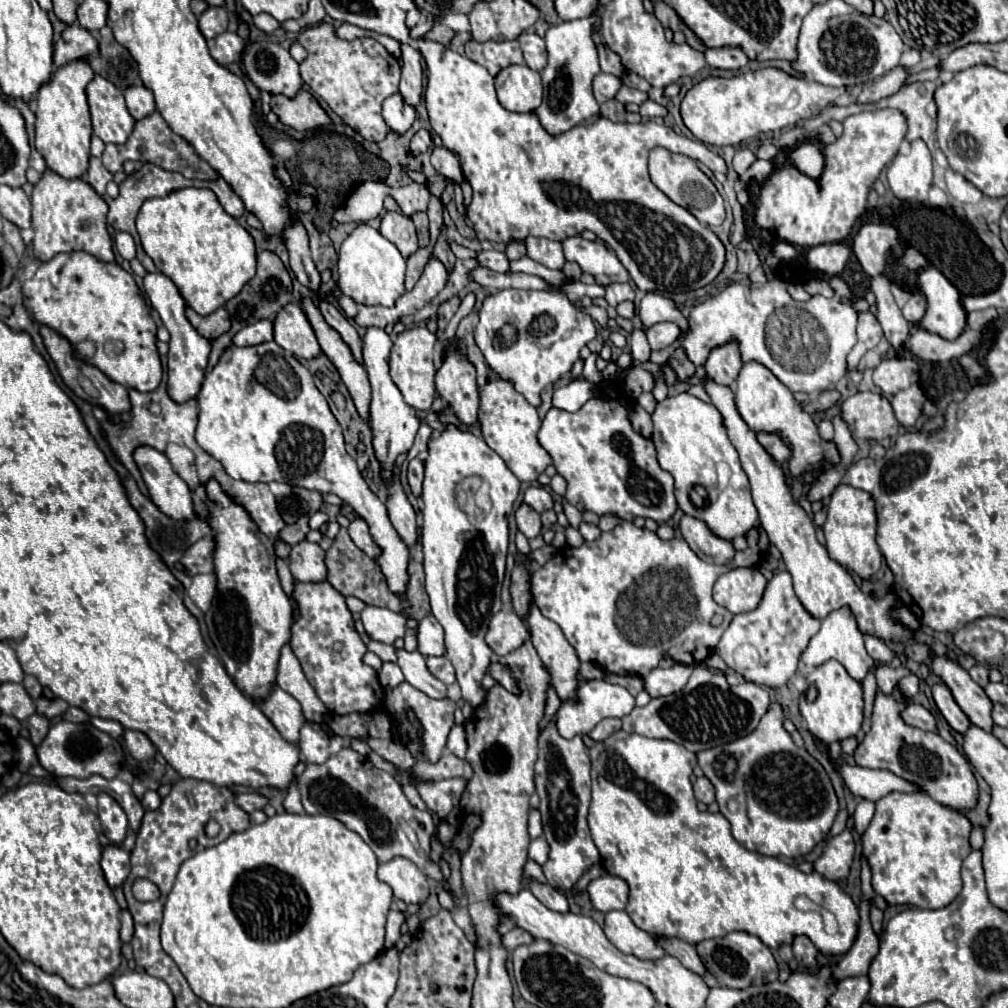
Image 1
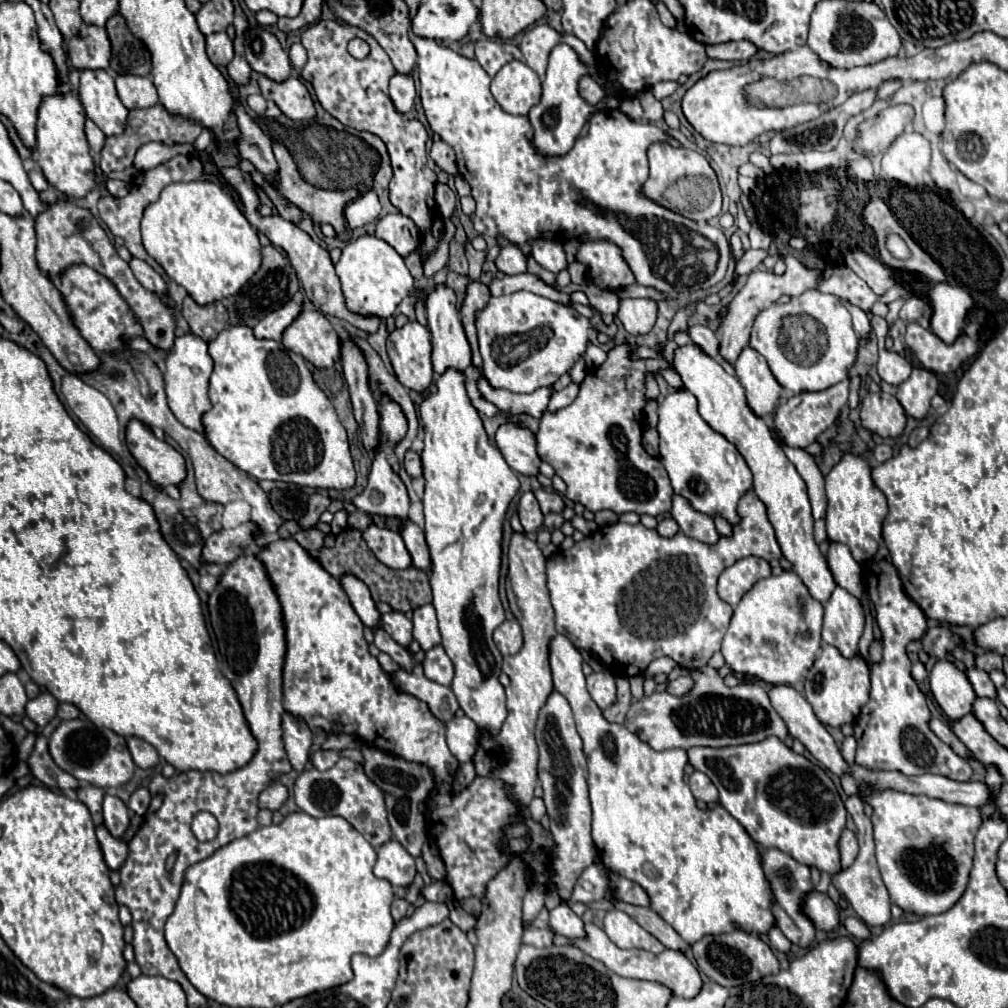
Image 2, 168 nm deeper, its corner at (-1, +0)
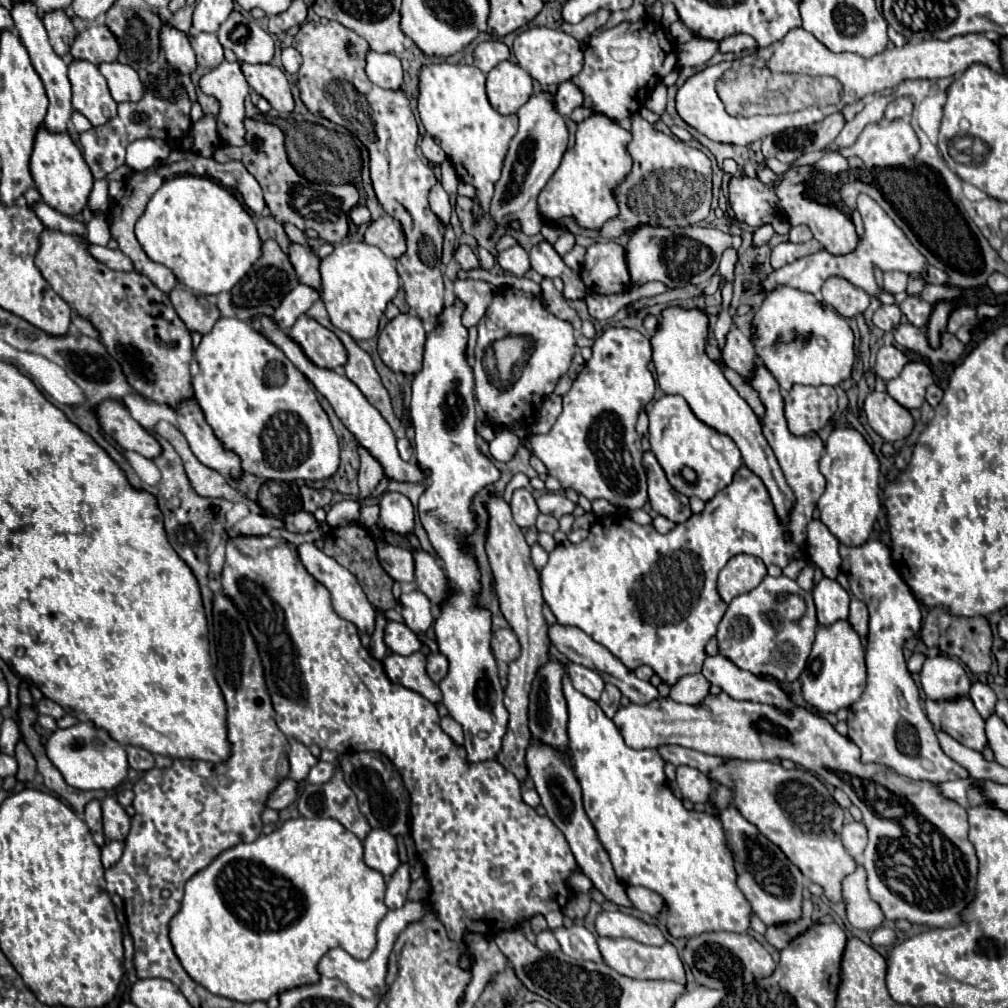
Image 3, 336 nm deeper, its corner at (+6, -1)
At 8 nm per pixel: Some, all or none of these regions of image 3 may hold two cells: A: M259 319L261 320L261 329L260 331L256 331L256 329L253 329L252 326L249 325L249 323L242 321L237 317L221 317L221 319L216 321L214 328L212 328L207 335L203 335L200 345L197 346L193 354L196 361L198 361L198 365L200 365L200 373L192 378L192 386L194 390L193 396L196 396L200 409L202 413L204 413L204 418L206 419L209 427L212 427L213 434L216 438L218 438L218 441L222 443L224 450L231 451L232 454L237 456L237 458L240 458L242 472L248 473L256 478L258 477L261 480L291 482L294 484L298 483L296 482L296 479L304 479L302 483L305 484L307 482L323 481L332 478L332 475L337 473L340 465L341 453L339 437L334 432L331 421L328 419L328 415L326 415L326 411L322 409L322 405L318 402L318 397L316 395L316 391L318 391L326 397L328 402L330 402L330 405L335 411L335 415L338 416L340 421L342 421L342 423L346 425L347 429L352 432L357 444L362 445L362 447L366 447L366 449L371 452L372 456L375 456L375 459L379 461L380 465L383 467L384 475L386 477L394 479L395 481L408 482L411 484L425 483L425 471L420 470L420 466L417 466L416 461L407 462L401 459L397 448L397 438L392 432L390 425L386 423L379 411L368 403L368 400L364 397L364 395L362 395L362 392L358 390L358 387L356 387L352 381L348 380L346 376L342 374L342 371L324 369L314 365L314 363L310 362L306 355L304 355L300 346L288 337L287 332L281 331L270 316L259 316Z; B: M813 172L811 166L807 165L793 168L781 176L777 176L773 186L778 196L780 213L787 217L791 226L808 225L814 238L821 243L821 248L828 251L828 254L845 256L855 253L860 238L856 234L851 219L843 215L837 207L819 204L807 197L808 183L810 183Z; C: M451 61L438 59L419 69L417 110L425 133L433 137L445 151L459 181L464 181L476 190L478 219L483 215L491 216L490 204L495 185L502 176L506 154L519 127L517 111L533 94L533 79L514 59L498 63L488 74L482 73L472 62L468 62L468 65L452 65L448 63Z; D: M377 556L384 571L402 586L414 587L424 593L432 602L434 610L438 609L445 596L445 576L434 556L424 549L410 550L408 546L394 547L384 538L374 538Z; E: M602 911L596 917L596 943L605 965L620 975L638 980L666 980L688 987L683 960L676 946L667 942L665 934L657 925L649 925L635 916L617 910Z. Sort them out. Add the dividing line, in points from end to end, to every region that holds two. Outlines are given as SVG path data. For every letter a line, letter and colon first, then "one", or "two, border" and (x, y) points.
A: two, border (260, 330), (283, 352), (317, 390)
B: one
C: two, border (487, 74), (484, 88), (488, 102), (501, 114), (516, 114)
D: two, border (411, 550), (412, 569), (414, 571), (413, 584)
E: two, border (596, 936), (633, 938), (638, 942), (651, 945), (660, 945), (666, 942)

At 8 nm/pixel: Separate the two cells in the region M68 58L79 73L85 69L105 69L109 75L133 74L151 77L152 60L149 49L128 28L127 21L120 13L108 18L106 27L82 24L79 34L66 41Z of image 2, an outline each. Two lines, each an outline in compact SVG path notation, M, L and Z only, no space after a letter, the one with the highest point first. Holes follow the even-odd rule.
M118 12L111 15L107 20L106 29L112 47L109 75L116 77L133 74L151 77L151 53L144 43L133 35L125 17Z
M82 24L79 34L66 41L68 58L79 73L85 69L105 69L112 60L106 27Z

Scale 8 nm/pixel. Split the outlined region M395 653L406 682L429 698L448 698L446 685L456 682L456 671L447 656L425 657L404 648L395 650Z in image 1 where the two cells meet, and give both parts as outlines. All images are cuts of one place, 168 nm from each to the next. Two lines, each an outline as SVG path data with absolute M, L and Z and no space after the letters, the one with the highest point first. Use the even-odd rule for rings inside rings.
M404 648L395 650L395 653L397 654L397 664L402 669L406 682L424 692L429 698L448 698L447 684L439 681L430 673L426 665L427 657L417 651L408 652Z
M447 656L427 657L426 665L430 673L444 684L450 685L456 682L455 668Z

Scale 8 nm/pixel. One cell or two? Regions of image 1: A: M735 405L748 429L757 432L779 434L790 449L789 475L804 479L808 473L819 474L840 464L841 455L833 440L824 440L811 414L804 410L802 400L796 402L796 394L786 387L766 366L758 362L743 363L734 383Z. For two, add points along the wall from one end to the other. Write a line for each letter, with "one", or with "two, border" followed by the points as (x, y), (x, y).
A: one

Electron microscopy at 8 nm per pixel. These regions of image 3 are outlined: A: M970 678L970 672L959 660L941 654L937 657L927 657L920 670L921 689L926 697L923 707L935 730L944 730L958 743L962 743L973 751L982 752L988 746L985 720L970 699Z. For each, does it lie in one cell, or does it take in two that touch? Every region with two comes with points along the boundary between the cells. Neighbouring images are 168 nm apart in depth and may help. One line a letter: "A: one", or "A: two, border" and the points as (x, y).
A: two, border (968, 696), (959, 697), (953, 701), (926, 700)

